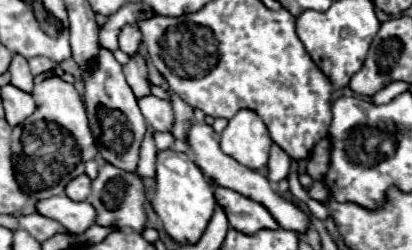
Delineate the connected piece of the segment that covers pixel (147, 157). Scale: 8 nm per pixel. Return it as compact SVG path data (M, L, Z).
M148 127L148 133L144 137L144 143L142 143L142 149L140 149L140 161L138 161L138 169L136 173L140 177L154 177L156 173L156 145L154 145L154 129Z

